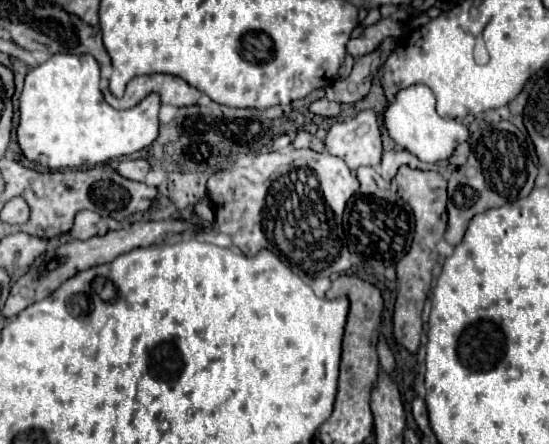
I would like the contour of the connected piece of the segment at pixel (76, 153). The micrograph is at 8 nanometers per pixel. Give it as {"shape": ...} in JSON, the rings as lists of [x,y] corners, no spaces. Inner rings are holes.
{"shape":[[[52,55],[46,63],[34,67],[26,75],[24,91],[20,97],[20,123],[18,123],[18,145],[26,159],[36,161],[50,169],[62,169],[62,167],[86,167],[106,163],[108,159],[118,159],[132,155],[148,145],[154,143],[160,129],[160,97],[156,93],[150,93],[142,103],[138,103],[132,109],[118,111],[110,107],[100,89],[100,67],[98,61],[92,55]]]}

